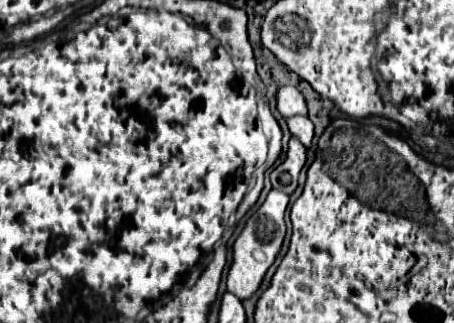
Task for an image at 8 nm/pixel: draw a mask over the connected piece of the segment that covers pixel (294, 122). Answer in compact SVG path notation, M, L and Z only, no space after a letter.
M305 115L289 117L289 119L287 119L287 125L289 125L289 131L291 131L305 147L311 145L311 139L313 139L313 123L311 123L309 117L305 117Z

